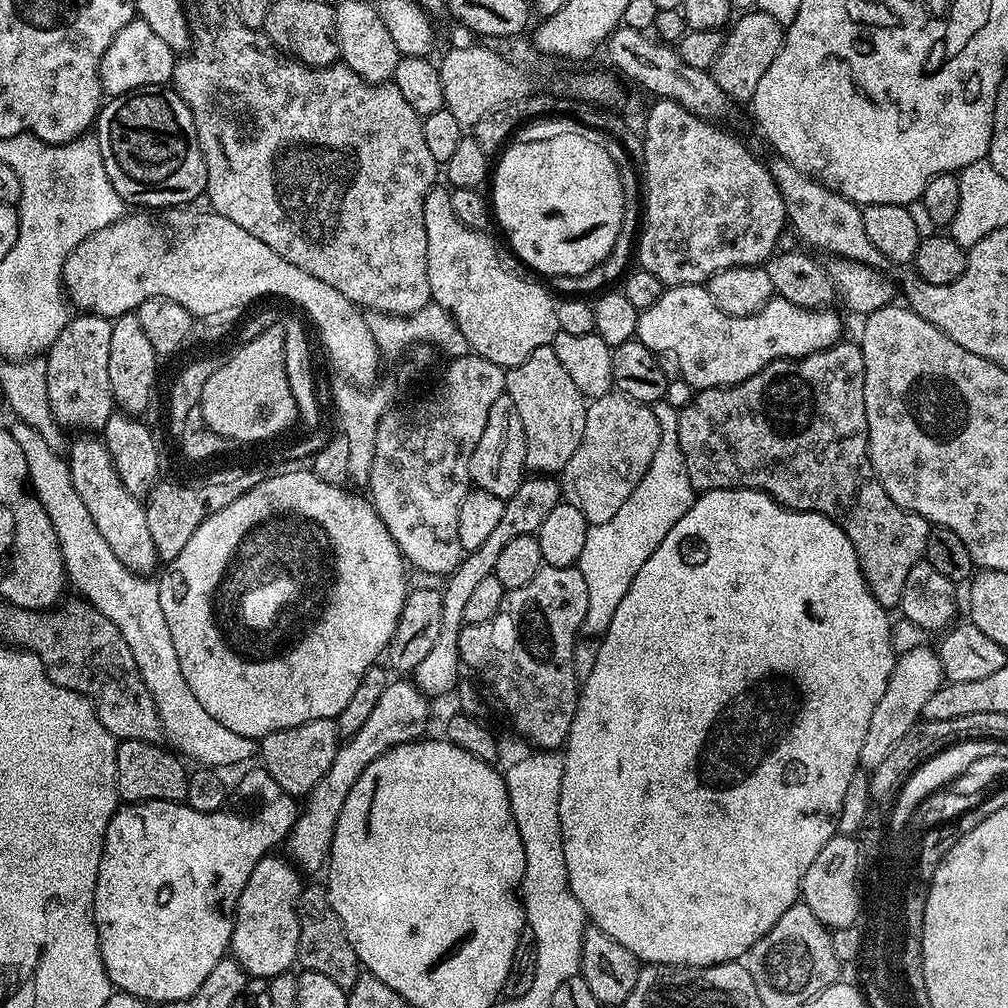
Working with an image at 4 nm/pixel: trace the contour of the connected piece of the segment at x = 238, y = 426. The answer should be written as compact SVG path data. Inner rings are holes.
M272 322L252 341L239 345L240 349L223 365L216 367L206 384L202 386L199 406L206 422L212 423L222 434L244 434L246 439L274 433L294 417L294 395L290 392L289 378L286 376L286 334L283 323Z

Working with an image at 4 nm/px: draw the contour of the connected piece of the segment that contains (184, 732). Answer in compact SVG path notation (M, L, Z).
M40 440L37 445L26 458L28 484L46 514L50 514L50 522L54 522L67 583L71 587L73 584L80 592L88 592L87 599L94 602L94 607L123 632L130 646L130 654L134 654L134 662L138 662L138 670L156 703L166 740L168 736L167 743L181 757L189 761L197 760L197 765L217 770L244 764L251 756L253 759L258 752L257 741L251 736L226 730L226 726L217 722L202 706L202 702L194 698L190 686L186 686L186 678L182 678L182 666L178 666L174 638L170 638L170 626L166 626L166 614L162 614L159 583L147 575L130 571L118 560L118 554L110 550L110 542L106 542L98 526L94 526L94 518L90 518L82 498L78 498L67 459L44 440Z

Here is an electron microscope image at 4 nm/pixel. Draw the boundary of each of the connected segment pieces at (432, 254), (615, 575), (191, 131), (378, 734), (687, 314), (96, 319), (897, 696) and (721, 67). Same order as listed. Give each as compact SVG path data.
M432 187L424 203L431 303L442 306L442 310L452 315L475 355L505 370L518 366L526 362L534 350L549 347L560 331L557 301L552 300L553 293L547 287L544 289L532 280L515 276L500 261L496 244L487 231L475 232L458 222L450 210L449 189L440 187Z
M666 399L651 405L651 410L654 418L658 418L660 437L658 450L654 450L654 459L650 461L650 470L646 470L634 494L626 498L610 522L589 527L586 543L582 546L578 565L582 578L586 578L586 618L582 632L588 638L603 637L614 618L614 610L618 610L622 598L626 598L626 590L630 590L630 582L634 582L634 574L638 574L646 558L662 546L662 538L674 530L678 518L690 510L698 495L690 482L686 458L678 442L679 411Z
M151 84L111 97L96 117L94 135L102 150L106 174L129 205L167 210L191 205L191 200L207 193L208 171L194 118L175 88Z
M396 678L386 686L386 694L378 698L378 706L374 706L374 711L370 713L370 718L366 718L362 730L358 730L356 736L347 737L341 743L338 754L334 754L334 762L330 770L322 774L322 782L318 782L318 786L314 786L314 790L308 793L303 801L302 811L296 818L296 825L288 834L286 847L289 852L287 855L305 873L316 872L319 868L321 871L327 865L328 851L332 848L338 814L342 814L342 806L346 806L346 798L350 790L354 790L354 782L358 782L362 770L366 770L370 762L374 762L391 748L397 748L400 744L410 744L425 735L429 697L425 696L415 683L408 681L407 684L404 680L407 679Z
M683 284L677 288L665 287L664 293L658 298L658 302L654 302L654 306L643 309L638 318L638 330L636 331L635 339L641 340L651 352L657 354L665 354L669 352L670 355L676 359L676 368L679 379L684 380L693 390L702 388L729 388L735 384L742 383L746 378L750 378L754 374L758 374L758 370L762 370L767 364L773 364L776 360L801 360L804 356L809 356L815 352L821 352L827 348L833 348L835 344L841 343L844 332L844 324L840 321L840 316L832 310L821 310L819 308L803 308L800 305L791 304L788 300L781 298L773 298L765 302L754 314L749 316L731 316L722 311L720 307L714 302L714 298L710 298L707 287L699 284Z
M76 314L69 319L68 324L62 330L62 334L58 334L58 338L48 347L46 353L46 385L49 390L50 410L53 411L53 417L60 425L61 429L80 428L76 430L87 430L89 433L99 433L106 426L107 418L114 411L112 392L110 386L110 334L112 333L112 320L107 316L94 316L91 314Z
M925 646L899 653L888 679L886 694L882 694L878 706L874 706L874 714L870 714L870 726L866 730L866 739L862 741L860 767L880 768L891 757L894 746L898 746L898 742L908 736L908 731L916 727L923 717L926 702L944 683L944 667L935 647Z
M748 10L741 16L744 17L740 21L737 19L727 29L720 56L714 61L710 71L714 82L718 82L718 86L728 97L733 101L748 102L751 101L754 90L758 90L762 74L770 70L770 62L778 58L778 50L784 44L785 29L778 22L774 22L770 14L759 10Z

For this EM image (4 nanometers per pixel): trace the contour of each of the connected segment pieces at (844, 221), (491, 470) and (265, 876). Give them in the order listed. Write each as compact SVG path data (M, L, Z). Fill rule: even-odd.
M772 158L767 161L767 165L782 194L787 223L810 247L817 248L820 252L829 252L829 257L853 260L867 268L880 270L885 267L883 254L876 249L874 242L870 242L866 226L862 226L861 205L831 192L819 180L813 180L811 176L799 172L790 162Z
M505 394L495 400L494 406L490 406L486 430L482 430L478 446L474 446L474 454L470 458L472 484L508 501L526 479L525 462L526 434L522 430L522 418L518 418L514 402Z
M276 855L263 856L258 866L250 870L250 878L246 886L242 886L242 894L236 903L236 915L232 921L231 959L238 961L249 977L256 979L257 976L261 982L267 982L273 976L289 971L297 963L301 873L294 867L291 859Z

